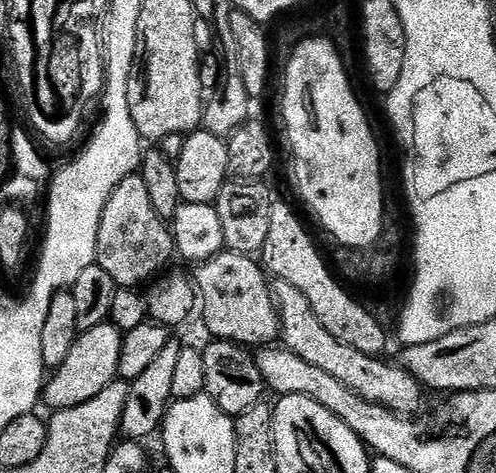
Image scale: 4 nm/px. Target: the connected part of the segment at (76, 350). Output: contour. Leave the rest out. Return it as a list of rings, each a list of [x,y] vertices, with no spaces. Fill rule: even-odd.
[[[111,323],[91,327],[91,331],[81,333],[75,347],[67,355],[67,360],[52,370],[51,376],[43,386],[44,404],[50,405],[50,410],[79,407],[79,403],[87,403],[87,399],[95,399],[103,387],[118,380],[119,353],[121,351],[121,330]]]

